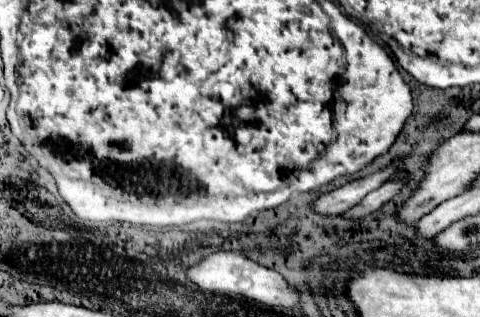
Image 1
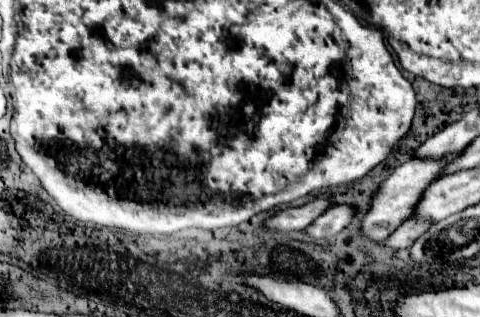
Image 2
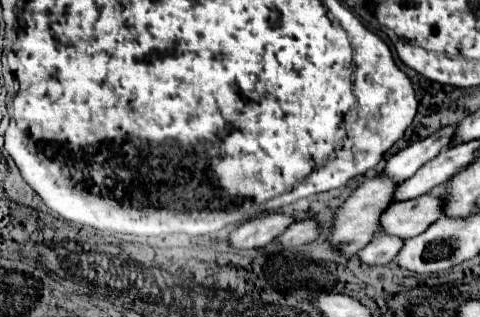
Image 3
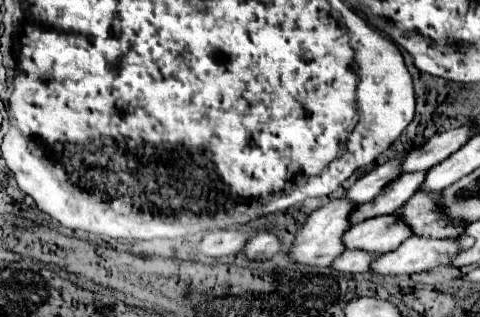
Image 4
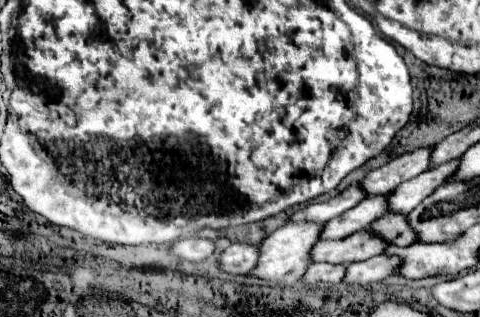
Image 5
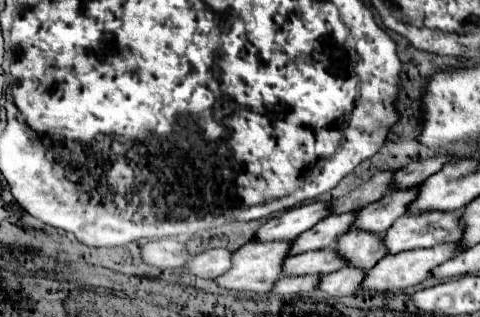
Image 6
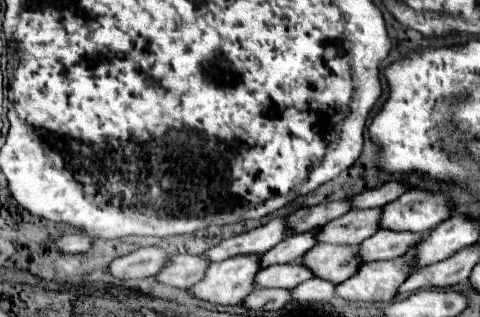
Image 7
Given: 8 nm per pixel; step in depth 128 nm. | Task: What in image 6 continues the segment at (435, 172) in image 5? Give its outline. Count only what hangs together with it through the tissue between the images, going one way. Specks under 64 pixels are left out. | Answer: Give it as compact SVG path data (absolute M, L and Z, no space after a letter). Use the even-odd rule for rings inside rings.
M408 188L408 190L394 190L392 194L386 194L378 202L368 204L358 212L358 218L354 222L354 228L384 234L396 218L404 216L408 212L408 204L416 198L418 188Z

